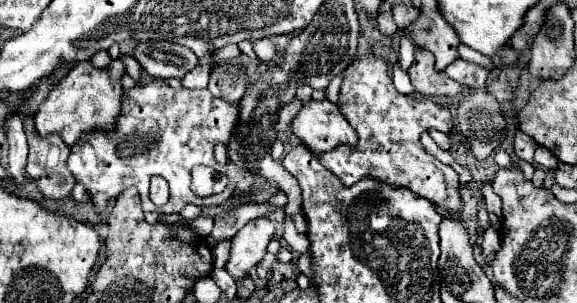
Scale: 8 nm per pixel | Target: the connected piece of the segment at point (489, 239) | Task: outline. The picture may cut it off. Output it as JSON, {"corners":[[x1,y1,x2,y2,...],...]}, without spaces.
{"corners":[[490,227,482,237,482,255,488,257,500,249,502,242,502,233,496,227]]}

